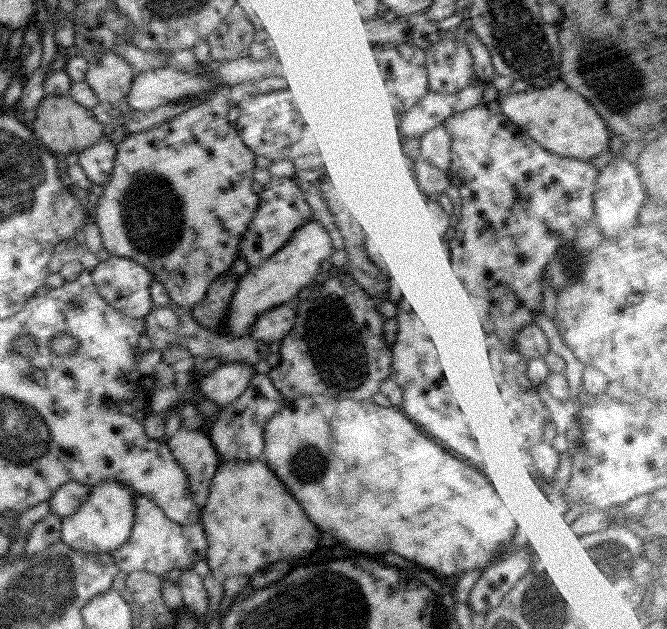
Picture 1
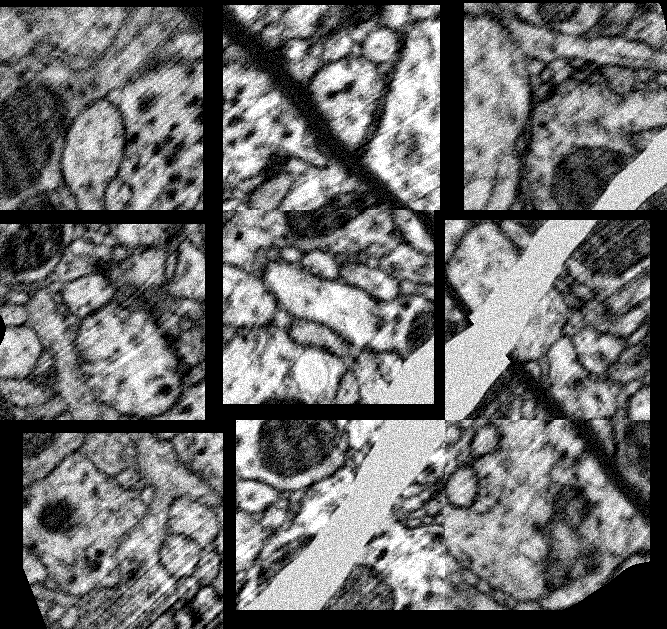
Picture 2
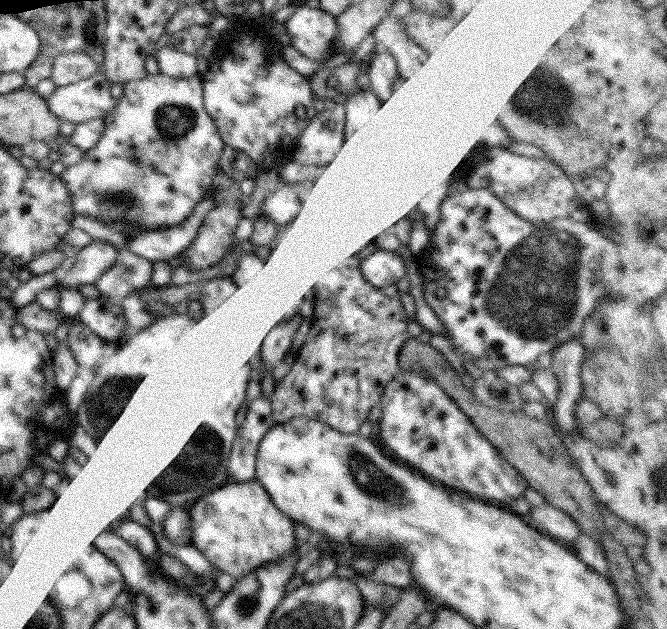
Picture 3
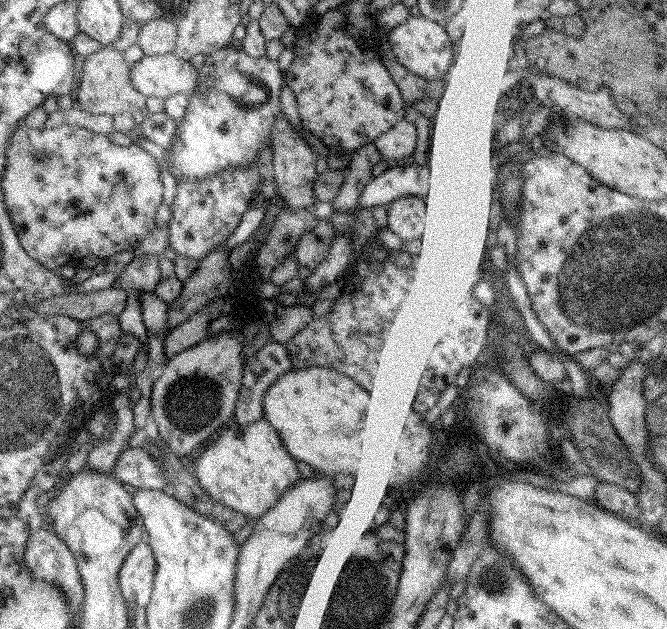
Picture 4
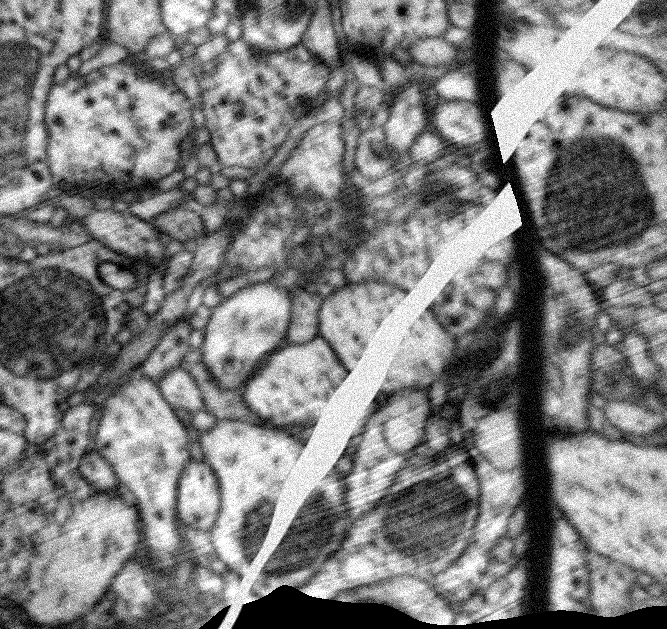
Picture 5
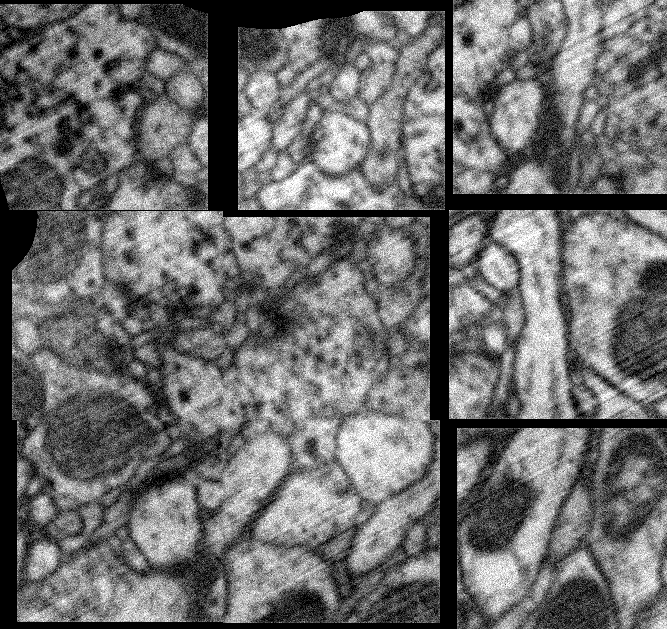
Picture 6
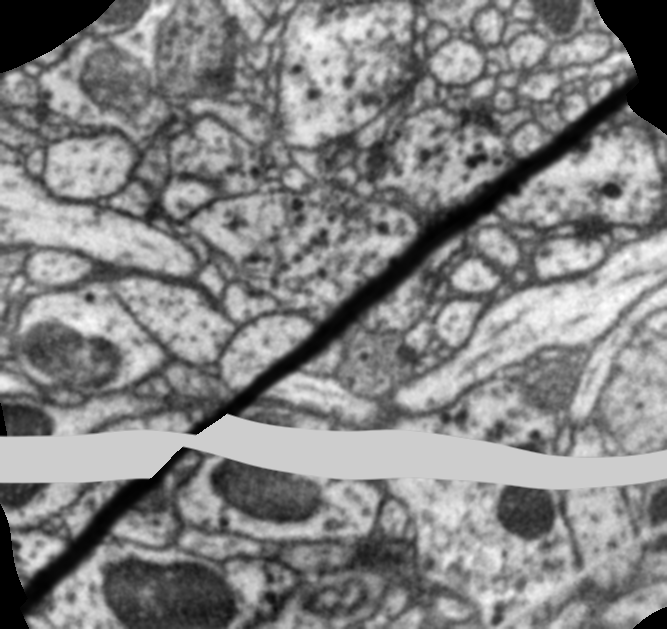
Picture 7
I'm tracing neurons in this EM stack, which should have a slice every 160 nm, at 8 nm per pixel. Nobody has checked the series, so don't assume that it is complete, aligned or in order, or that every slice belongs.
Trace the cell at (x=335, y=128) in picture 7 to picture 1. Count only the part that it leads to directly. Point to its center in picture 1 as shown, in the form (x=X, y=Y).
(x=0, y=226)

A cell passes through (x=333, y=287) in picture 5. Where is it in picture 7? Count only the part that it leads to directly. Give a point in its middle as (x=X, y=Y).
(x=241, y=305)

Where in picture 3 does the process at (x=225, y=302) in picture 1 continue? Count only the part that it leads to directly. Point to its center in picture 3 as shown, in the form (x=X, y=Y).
(x=217, y=235)

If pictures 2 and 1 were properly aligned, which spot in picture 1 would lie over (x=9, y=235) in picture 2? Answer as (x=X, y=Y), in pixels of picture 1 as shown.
(x=532, y=24)

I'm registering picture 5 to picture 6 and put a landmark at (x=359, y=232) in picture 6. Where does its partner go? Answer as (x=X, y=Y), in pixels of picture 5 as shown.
(x=334, y=90)

